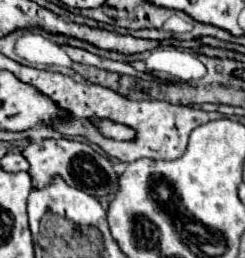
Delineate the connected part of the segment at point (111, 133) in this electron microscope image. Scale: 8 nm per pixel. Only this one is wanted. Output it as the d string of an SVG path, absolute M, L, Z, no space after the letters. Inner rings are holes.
M93 120L93 122L109 138L115 138L115 140L131 140L135 136L135 132L131 128L127 128L127 126L121 126L121 124L115 124L115 122L109 122L109 120Z

